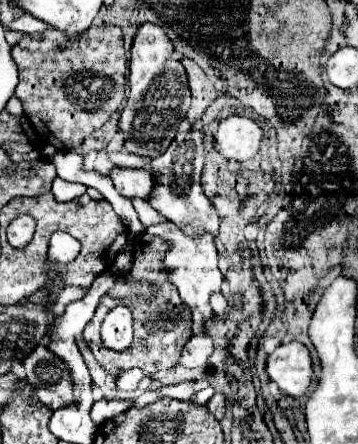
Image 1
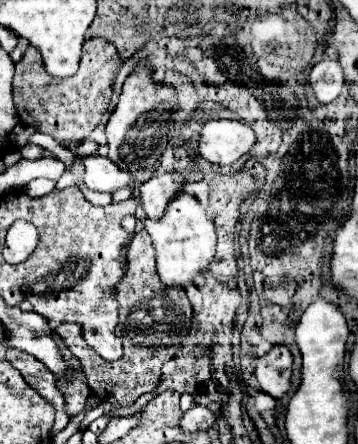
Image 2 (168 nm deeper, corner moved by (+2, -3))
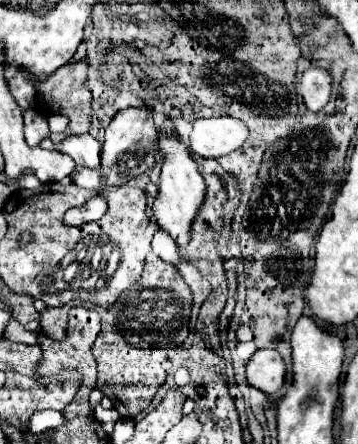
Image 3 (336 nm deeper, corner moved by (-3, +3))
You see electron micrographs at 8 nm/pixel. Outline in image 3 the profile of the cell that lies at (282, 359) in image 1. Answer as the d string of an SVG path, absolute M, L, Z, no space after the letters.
M257 350L245 366L245 380L249 386L273 394L283 386L285 364L277 350Z

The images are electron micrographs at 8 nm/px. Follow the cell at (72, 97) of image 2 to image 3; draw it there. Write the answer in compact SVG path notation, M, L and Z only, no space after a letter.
M75 62L75 64L67 64L65 68L57 70L57 74L51 74L47 80L37 82L35 92L37 92L37 104L45 106L45 110L53 110L53 114L65 114L69 118L69 132L75 134L83 134L89 132L91 126L91 92L85 88L85 80L87 80L87 70L89 64L87 62Z

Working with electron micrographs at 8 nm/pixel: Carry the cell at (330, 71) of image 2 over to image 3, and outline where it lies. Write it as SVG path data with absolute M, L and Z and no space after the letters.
M319 66L305 70L299 82L299 90L301 90L301 100L307 106L307 110L319 112L329 102L329 94L331 94L329 72Z

